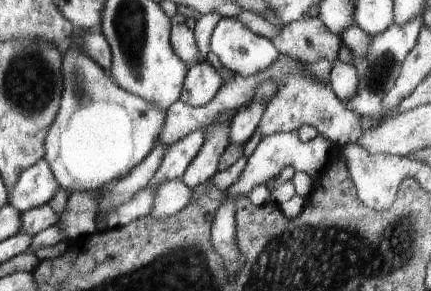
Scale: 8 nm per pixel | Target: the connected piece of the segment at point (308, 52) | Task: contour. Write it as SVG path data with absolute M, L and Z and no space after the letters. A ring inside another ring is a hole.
M318 16L307 20L292 21L284 26L270 42L281 55L314 63L318 59L338 60L342 41L325 27Z

